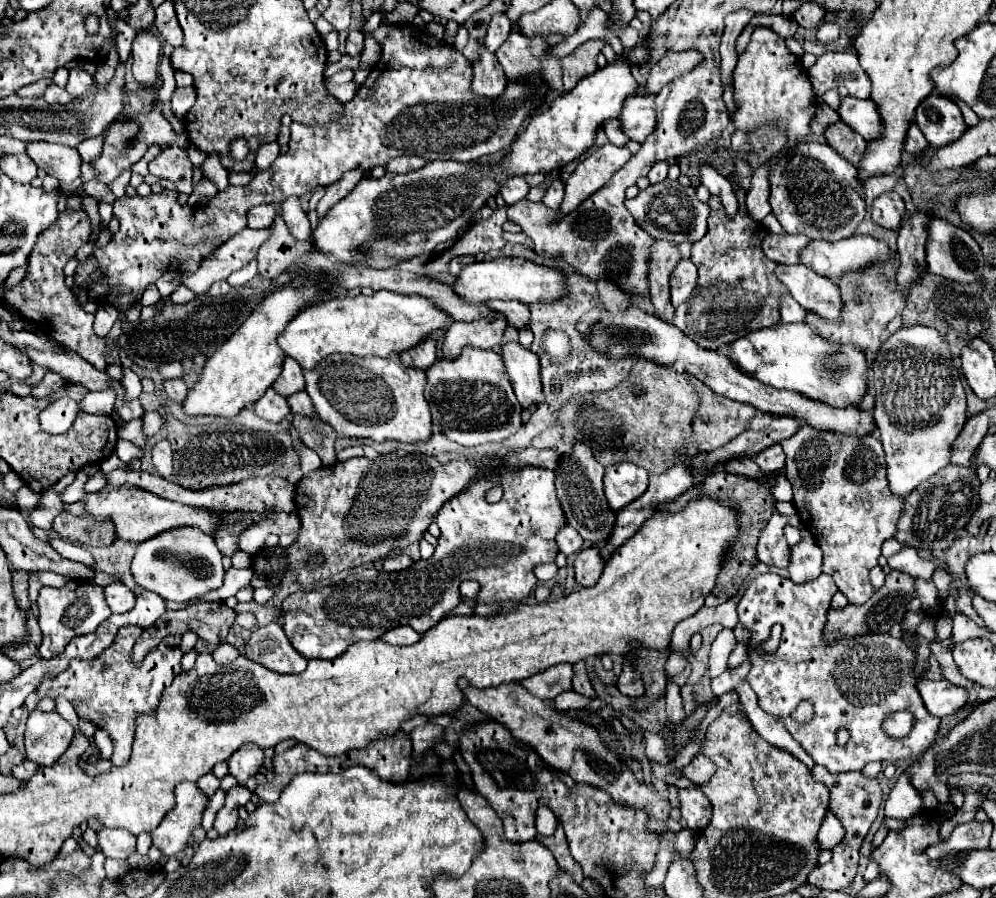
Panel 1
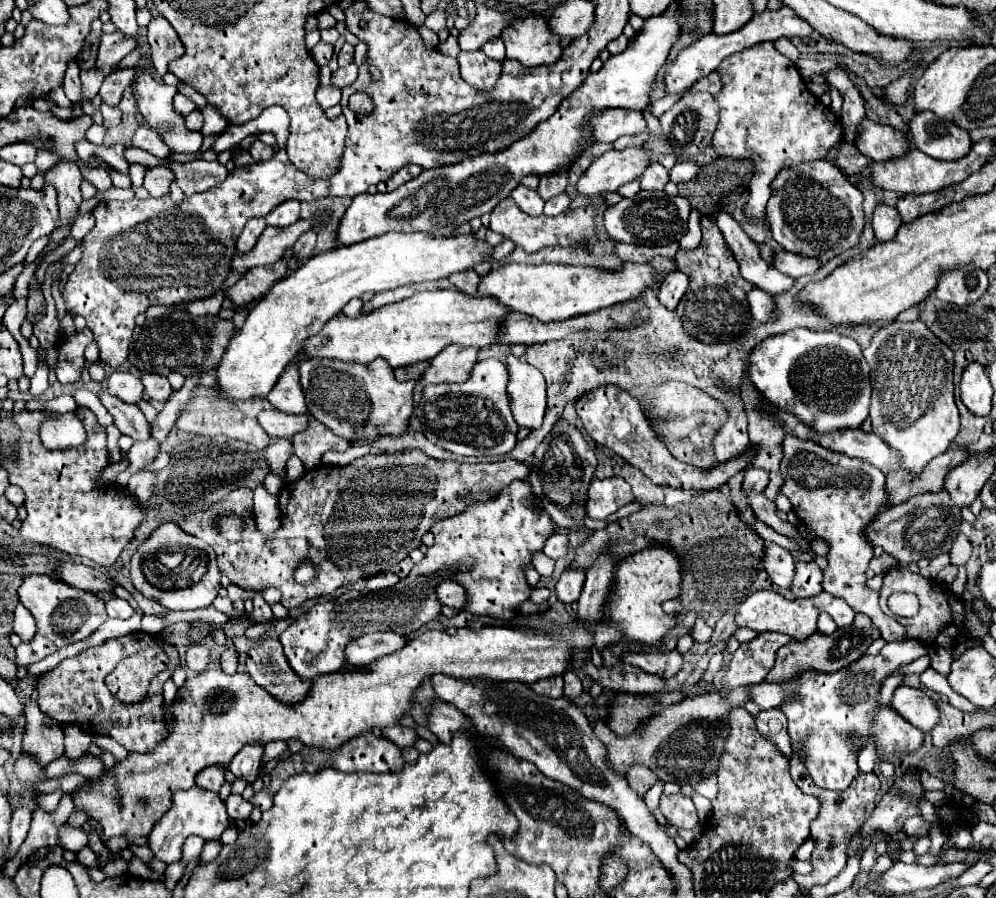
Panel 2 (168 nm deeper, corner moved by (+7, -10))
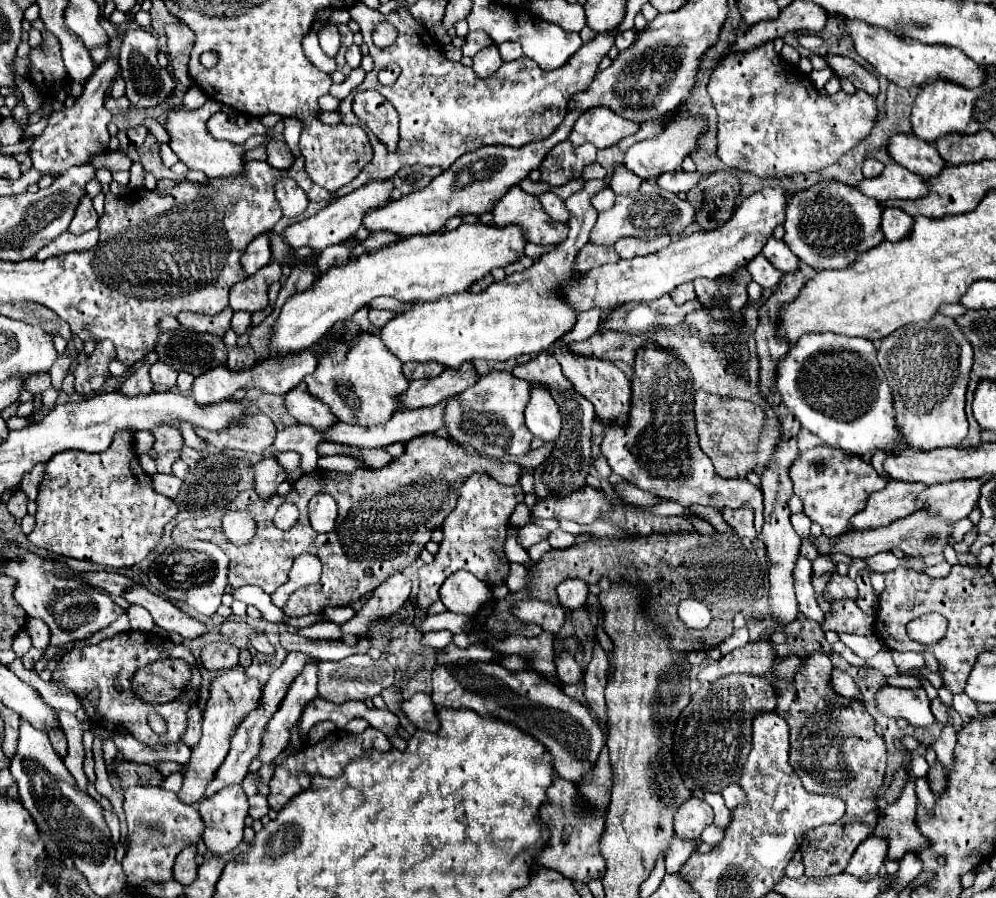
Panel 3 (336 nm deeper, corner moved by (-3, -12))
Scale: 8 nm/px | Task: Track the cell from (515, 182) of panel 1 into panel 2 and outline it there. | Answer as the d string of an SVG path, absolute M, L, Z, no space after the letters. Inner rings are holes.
M518 185L512 193L510 193L510 197L518 203L518 207L524 211L524 213L528 213L528 215L532 215L532 217L538 217L538 215L542 215L542 211L544 211L544 199L538 195L538 191L534 191L534 189L528 189L528 187L524 187L524 185Z

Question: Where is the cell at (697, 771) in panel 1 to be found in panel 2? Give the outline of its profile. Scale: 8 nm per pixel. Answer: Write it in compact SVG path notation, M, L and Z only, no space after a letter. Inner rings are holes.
M708 777L708 779L704 779L704 781L702 781L702 783L698 783L694 789L696 789L696 793L700 793L700 795L704 795L704 797L714 799L714 797L718 795L716 777Z

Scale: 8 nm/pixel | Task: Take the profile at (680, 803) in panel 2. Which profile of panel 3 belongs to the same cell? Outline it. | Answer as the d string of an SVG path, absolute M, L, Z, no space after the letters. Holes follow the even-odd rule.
M688 797L688 801L680 803L674 817L674 831L680 839L700 839L700 833L706 825L712 823L712 809L706 801Z

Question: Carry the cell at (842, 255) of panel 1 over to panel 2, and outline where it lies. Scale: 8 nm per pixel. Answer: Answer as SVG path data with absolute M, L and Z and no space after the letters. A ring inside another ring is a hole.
M778 251L772 257L772 265L782 271L784 275L798 279L802 275L810 275L820 267L818 259L806 259L804 255L794 255L794 253L786 253L786 251Z

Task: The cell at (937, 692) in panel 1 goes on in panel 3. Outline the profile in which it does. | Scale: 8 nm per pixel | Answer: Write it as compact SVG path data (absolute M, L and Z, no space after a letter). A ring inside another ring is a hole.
M882 687L876 697L878 709L888 717L902 717L914 727L930 727L936 719L930 711L930 699L922 687L904 689L904 687Z

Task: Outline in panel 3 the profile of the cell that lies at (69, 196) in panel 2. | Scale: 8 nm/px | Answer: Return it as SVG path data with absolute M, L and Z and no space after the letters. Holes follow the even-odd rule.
M82 197L68 231L74 233L74 235L82 235L82 233L94 229L96 223L98 223L98 215L96 215L96 211L92 207L92 199L90 197Z

